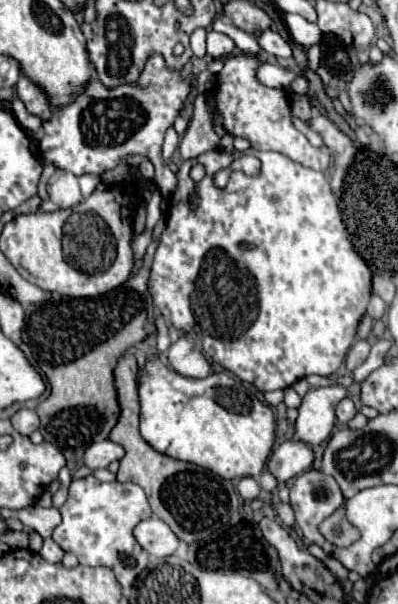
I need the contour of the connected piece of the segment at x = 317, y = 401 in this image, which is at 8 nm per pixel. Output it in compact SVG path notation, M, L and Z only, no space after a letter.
M317 387L311 389L301 405L295 423L295 439L317 445L331 435L335 425L335 405L347 397L345 387Z

